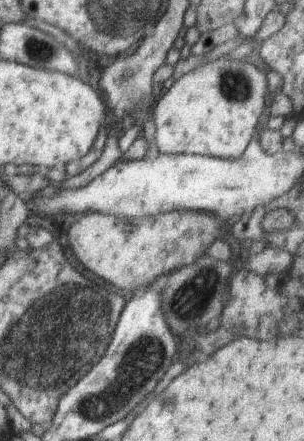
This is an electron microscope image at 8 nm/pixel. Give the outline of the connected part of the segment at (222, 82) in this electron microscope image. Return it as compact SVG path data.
M223 55L211 62L193 68L176 80L148 114L155 124L155 144L163 154L203 154L222 159L239 158L255 134L259 116L265 108L268 91L267 73L245 59L236 61Z

